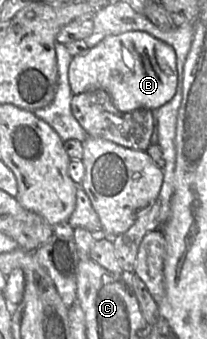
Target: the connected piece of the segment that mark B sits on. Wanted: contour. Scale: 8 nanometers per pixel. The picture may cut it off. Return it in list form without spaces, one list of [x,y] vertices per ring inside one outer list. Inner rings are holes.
[[[144,31],[110,35],[86,53],[72,58],[68,79],[74,95],[104,90],[120,112],[140,108],[154,110],[169,102],[176,93],[176,54],[172,46]]]

